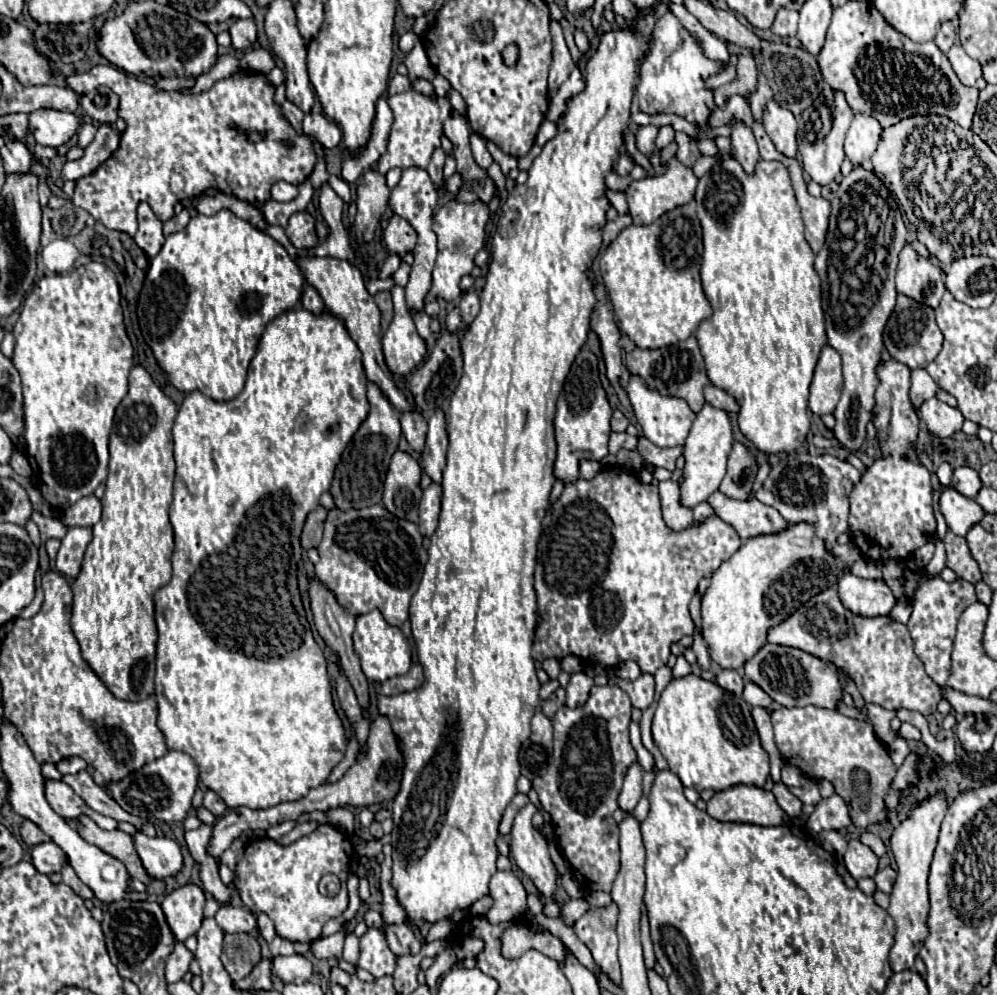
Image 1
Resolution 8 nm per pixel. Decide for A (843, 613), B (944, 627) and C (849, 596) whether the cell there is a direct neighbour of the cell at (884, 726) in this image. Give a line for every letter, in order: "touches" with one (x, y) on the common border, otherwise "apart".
A: touches (881, 706)
B: apart
C: apart

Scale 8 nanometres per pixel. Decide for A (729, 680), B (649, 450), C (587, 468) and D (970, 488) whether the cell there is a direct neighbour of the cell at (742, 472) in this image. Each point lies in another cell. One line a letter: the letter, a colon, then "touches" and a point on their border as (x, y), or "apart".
A: apart
B: apart
C: apart
D: apart

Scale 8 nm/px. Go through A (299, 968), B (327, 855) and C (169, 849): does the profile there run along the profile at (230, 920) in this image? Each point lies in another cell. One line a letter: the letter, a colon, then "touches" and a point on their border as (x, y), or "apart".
A: apart
B: touches (248, 909)
C: apart

